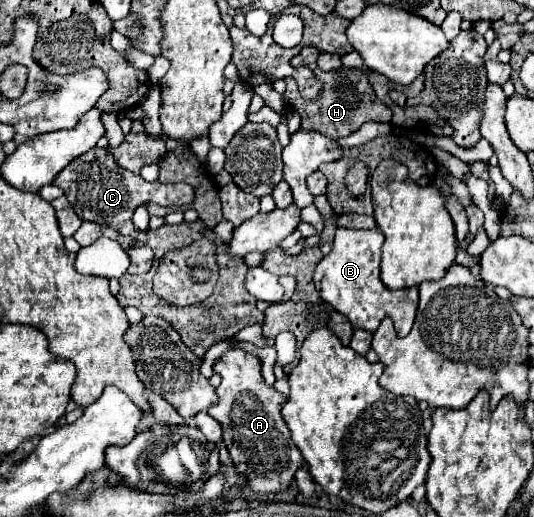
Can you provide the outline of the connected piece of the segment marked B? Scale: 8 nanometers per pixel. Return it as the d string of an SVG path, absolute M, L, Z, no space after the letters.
M337 228L333 250L317 264L313 282L317 284L319 296L323 302L331 304L339 314L347 316L355 330L375 332L383 318L391 318L395 332L399 336L407 336L419 304L417 288L401 288L389 290L379 278L379 260L381 260L383 234L379 228L373 230L349 230Z

